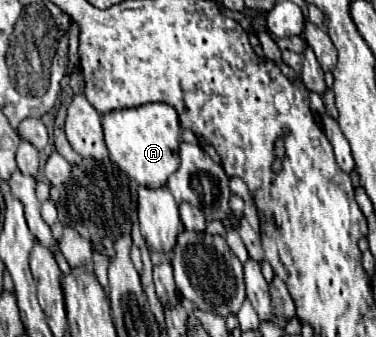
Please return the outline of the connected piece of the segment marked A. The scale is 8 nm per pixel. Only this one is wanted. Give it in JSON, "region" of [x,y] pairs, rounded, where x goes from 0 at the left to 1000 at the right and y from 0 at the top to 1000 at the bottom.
{"region":[[[391,306],[380,318],[316,323],[274,341],[274,395],[295,472],[370,549],[418,561],[476,501],[481,371],[471,329],[444,306]]]}

